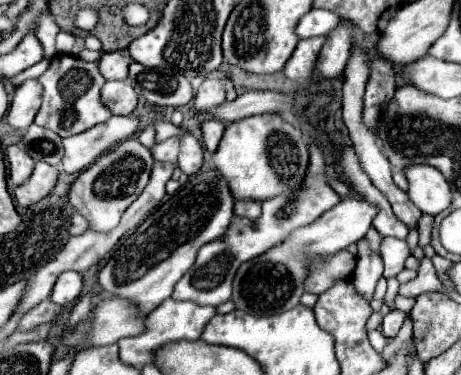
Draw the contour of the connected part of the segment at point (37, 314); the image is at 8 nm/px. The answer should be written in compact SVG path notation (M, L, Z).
M44 300L42 304L38 304L36 308L32 308L18 324L18 330L32 330L36 328L38 324L44 324L44 322L54 322L56 316L62 312L62 306L50 302L50 300Z

